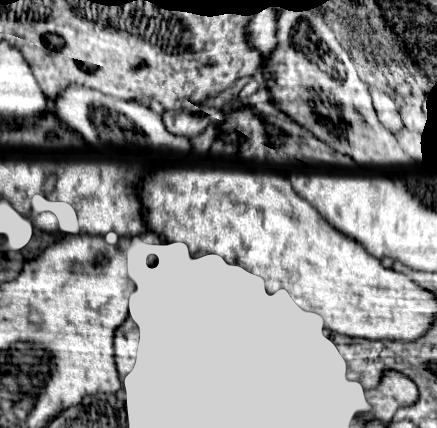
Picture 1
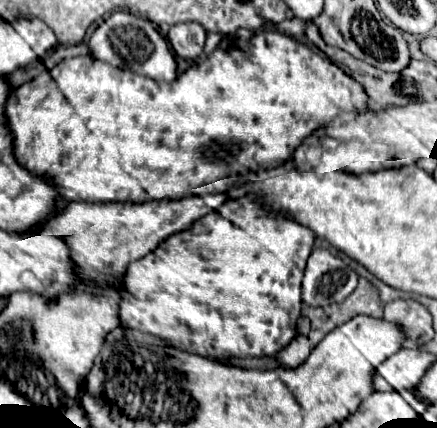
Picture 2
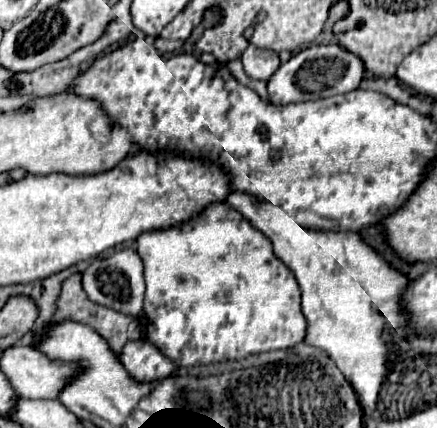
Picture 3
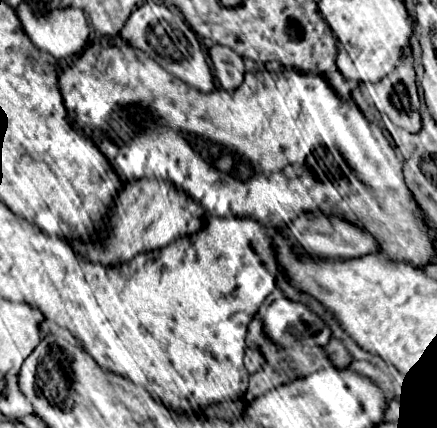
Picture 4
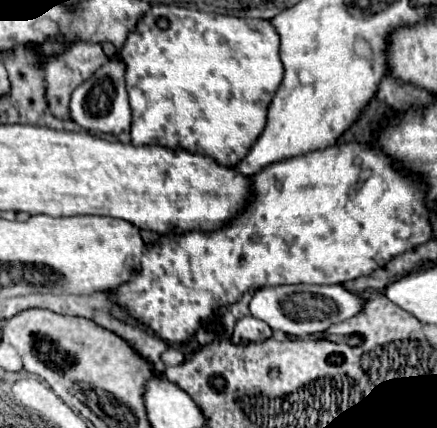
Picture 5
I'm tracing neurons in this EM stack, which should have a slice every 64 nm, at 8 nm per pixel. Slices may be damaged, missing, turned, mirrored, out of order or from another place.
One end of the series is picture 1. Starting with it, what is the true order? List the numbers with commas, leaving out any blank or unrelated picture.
1, 5, 3, 2, 4

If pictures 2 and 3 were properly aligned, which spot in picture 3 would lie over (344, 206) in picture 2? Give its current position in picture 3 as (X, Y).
(102, 207)

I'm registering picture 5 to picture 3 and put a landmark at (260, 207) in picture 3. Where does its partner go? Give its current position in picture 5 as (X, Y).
(261, 162)

